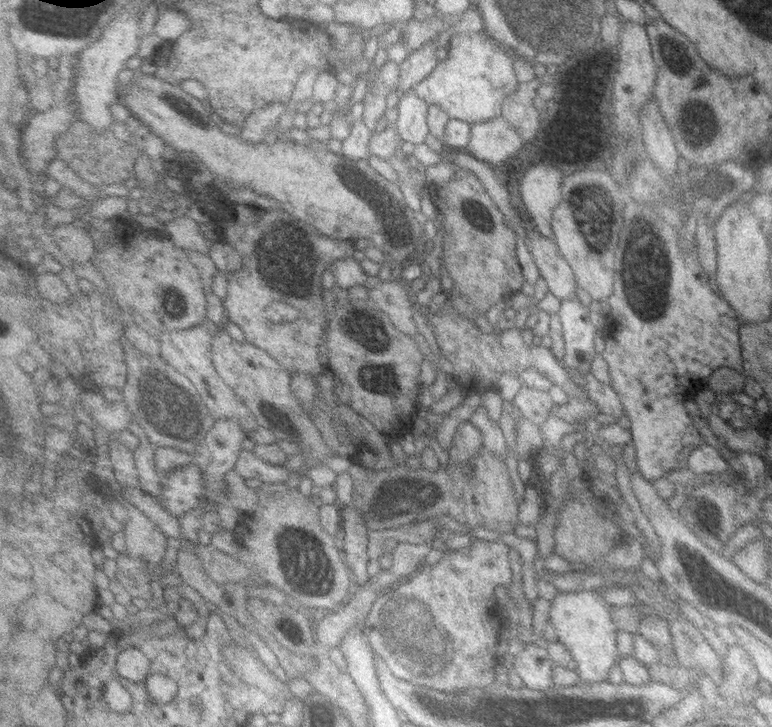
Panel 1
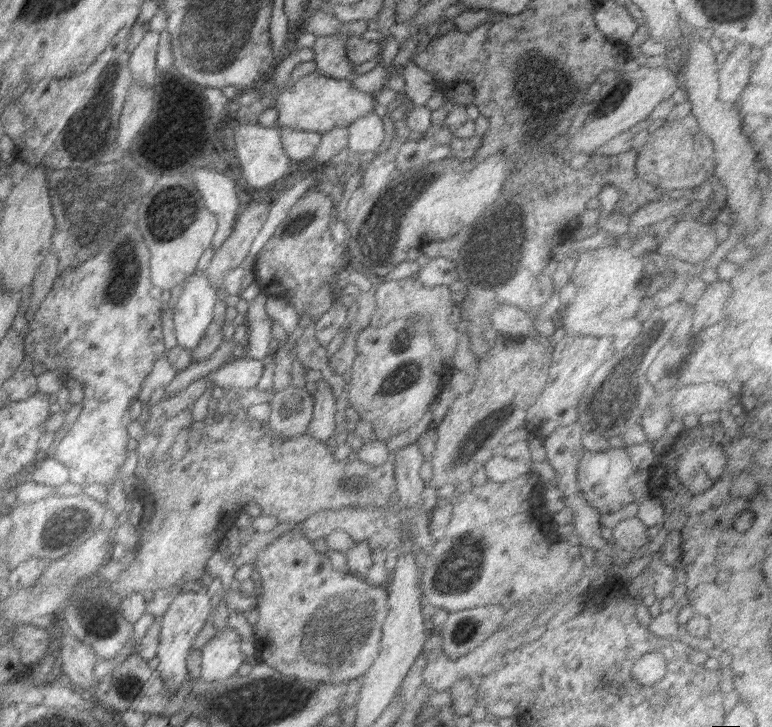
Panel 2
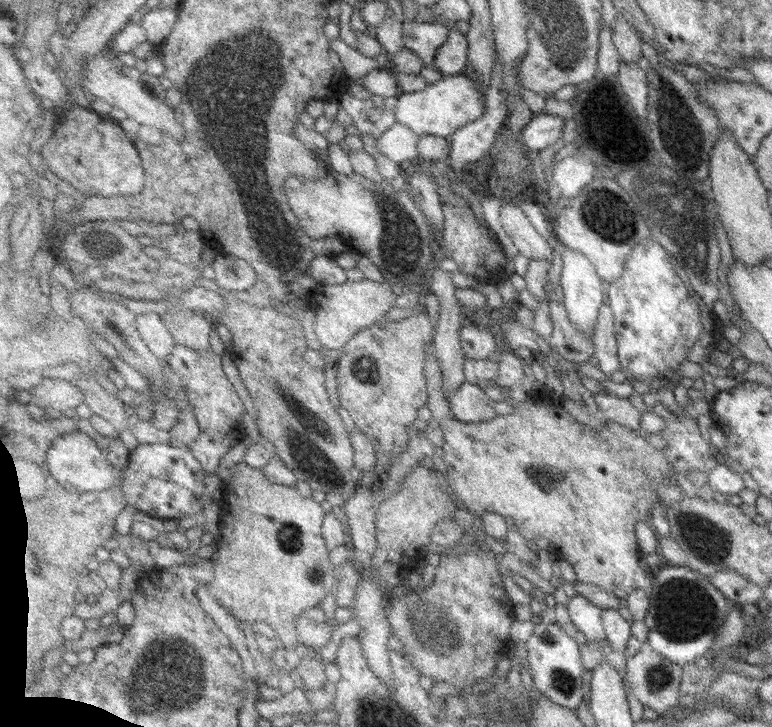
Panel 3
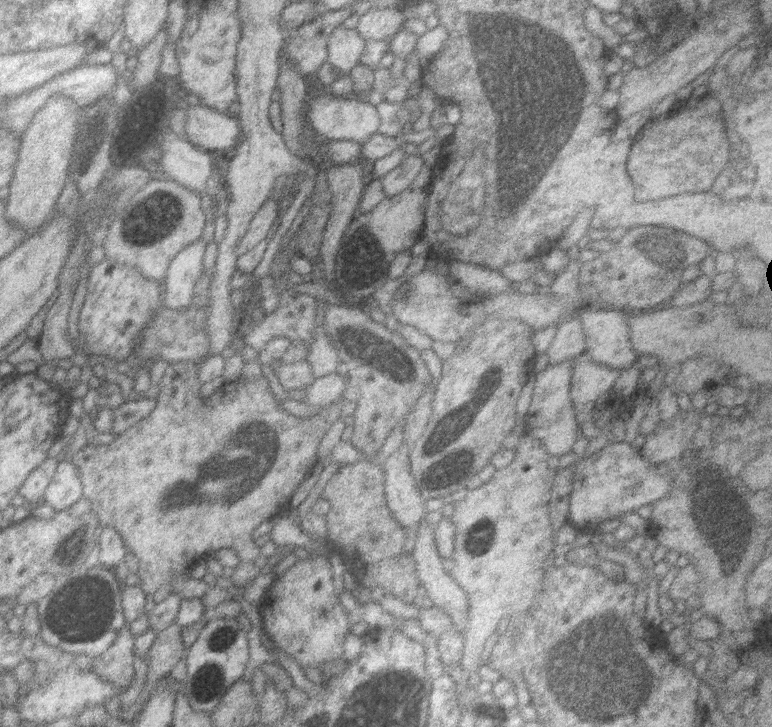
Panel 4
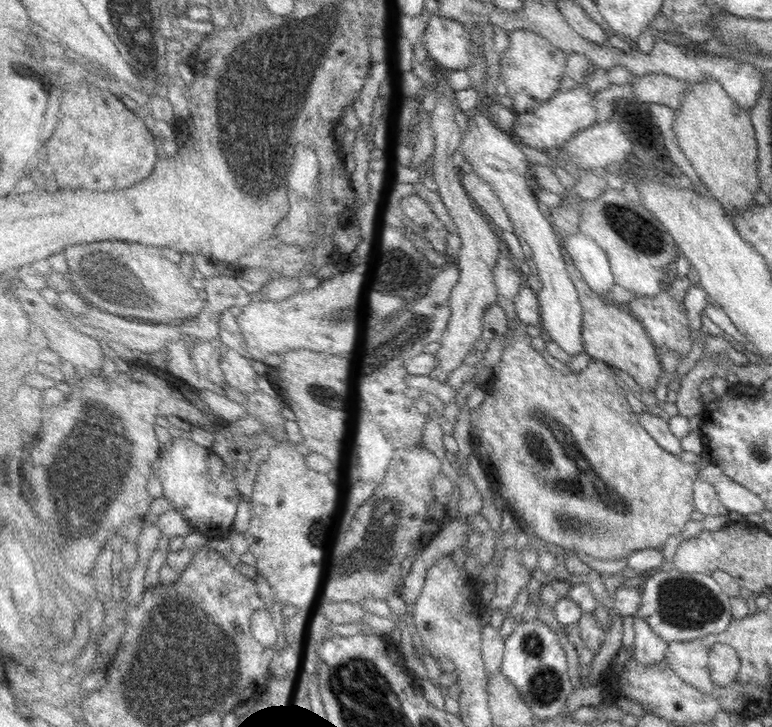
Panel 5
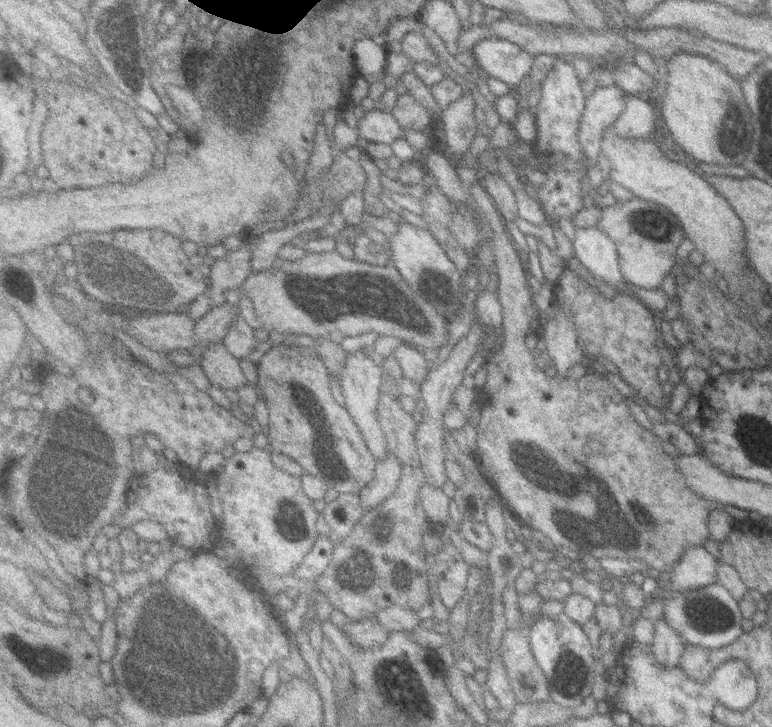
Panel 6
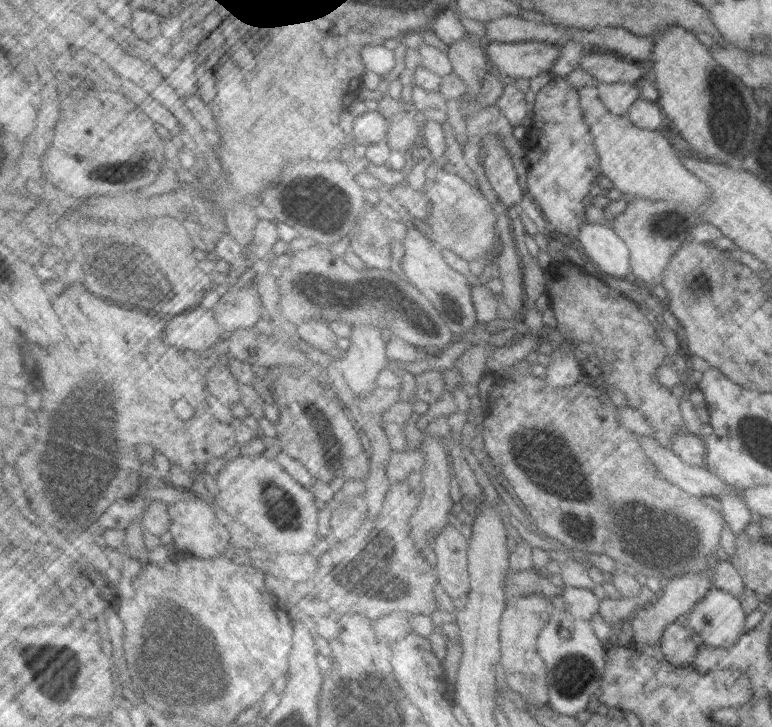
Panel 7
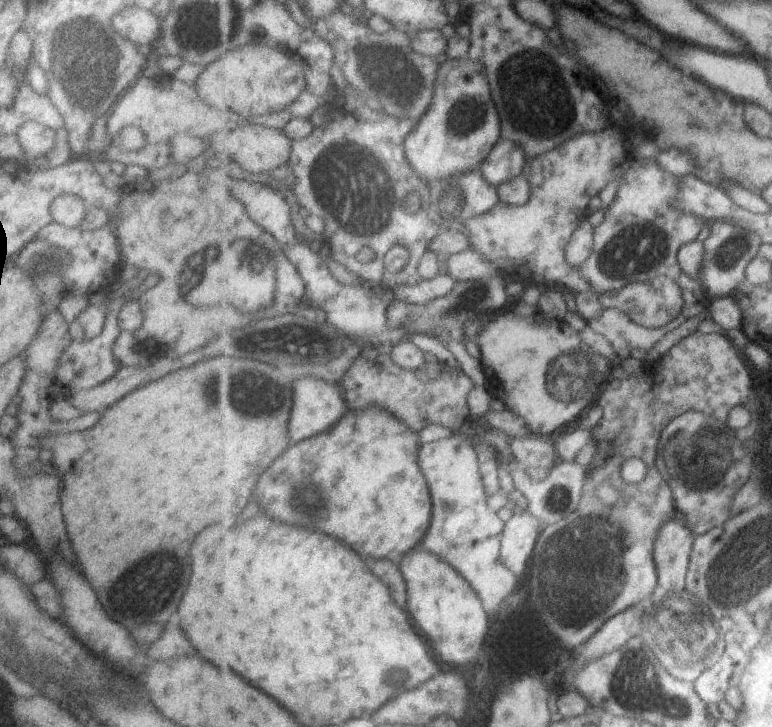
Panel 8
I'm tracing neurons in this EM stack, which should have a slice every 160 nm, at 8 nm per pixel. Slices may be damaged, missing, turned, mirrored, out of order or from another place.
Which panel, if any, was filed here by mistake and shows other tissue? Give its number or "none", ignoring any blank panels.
8

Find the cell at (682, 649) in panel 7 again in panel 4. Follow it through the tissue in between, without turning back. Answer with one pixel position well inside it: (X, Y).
(115, 665)

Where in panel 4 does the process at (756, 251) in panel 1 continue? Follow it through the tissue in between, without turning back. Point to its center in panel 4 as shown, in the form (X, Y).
(42, 163)

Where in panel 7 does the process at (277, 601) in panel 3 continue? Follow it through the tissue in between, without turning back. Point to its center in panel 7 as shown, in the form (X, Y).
(285, 517)

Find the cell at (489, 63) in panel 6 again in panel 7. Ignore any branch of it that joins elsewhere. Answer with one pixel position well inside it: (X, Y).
(520, 61)

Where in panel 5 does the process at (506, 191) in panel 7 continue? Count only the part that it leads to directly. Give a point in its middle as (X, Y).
(480, 190)

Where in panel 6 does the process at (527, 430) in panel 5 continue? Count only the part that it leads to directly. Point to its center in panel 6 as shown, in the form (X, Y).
(566, 454)

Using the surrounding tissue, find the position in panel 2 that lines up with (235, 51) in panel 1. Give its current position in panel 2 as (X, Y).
(564, 48)

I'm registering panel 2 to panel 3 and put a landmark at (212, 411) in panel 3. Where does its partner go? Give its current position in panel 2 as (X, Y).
(559, 411)

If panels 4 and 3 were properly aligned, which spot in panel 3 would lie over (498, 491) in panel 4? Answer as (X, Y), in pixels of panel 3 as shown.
(273, 491)

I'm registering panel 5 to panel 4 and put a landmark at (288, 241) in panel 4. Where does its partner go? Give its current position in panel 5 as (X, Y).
(463, 227)

